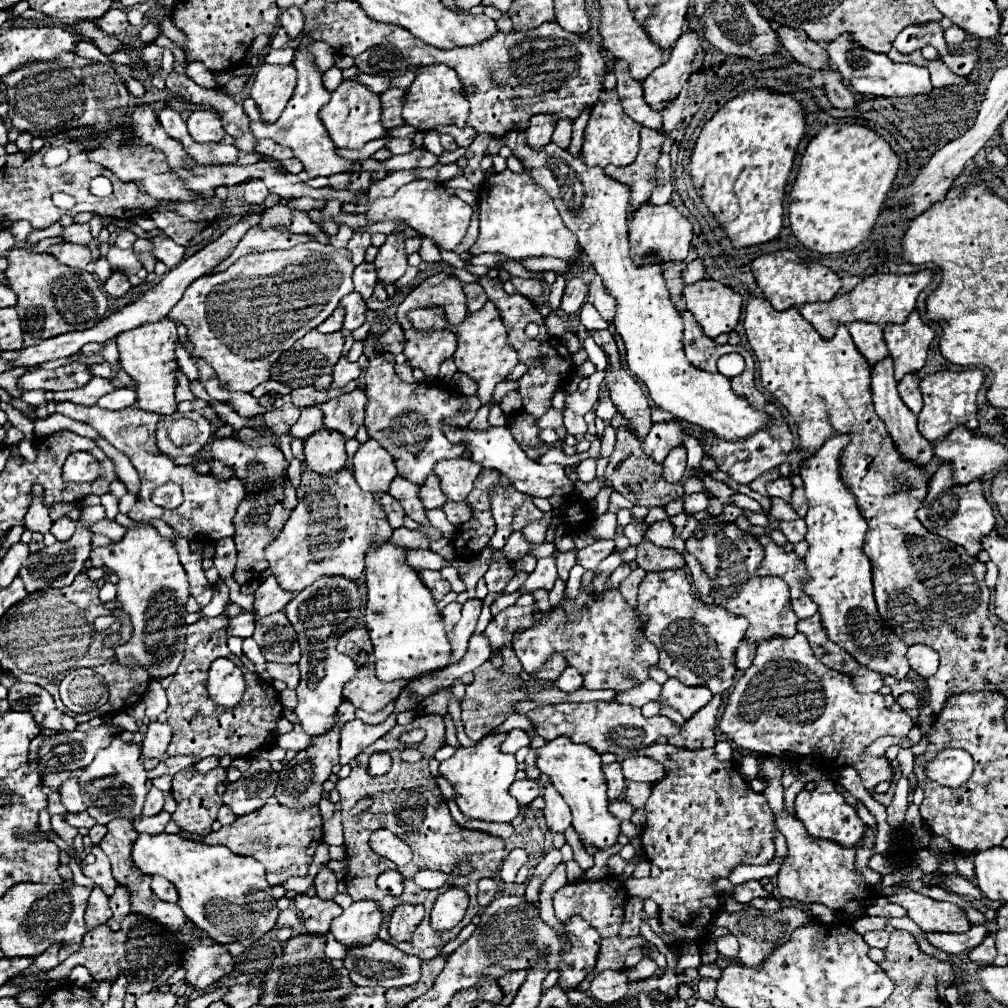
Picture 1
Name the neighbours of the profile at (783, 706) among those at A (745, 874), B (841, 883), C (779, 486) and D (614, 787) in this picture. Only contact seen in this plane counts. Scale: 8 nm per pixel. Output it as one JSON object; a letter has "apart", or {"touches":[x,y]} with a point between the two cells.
{"A":"apart","B":{"touches":[773,756]},"C":"apart","D":"apart"}

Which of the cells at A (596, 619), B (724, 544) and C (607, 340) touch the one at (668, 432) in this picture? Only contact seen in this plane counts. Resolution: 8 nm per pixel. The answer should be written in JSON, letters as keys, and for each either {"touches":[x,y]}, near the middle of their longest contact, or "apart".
{"A":"apart","B":"apart","C":{"touches":[648,431]}}

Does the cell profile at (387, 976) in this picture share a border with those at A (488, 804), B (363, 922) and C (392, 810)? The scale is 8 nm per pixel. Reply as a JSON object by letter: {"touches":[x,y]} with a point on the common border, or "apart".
{"A":"apart","B":{"touches":[361,944]},"C":{"touches":[411,954]}}

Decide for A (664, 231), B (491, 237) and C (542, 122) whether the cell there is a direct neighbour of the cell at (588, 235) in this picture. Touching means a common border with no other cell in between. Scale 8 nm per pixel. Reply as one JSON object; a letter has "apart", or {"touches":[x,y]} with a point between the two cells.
{"A":{"touches":[629,244]},"B":{"touches":[557,210]},"C":{"touches":[534,147]}}

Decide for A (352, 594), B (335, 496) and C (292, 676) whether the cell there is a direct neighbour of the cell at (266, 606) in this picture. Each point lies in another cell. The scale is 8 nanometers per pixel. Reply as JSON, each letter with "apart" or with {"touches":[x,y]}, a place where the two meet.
{"A":{"touches":[288,602]},"B":{"touches":[280,586]},"C":"apart"}

